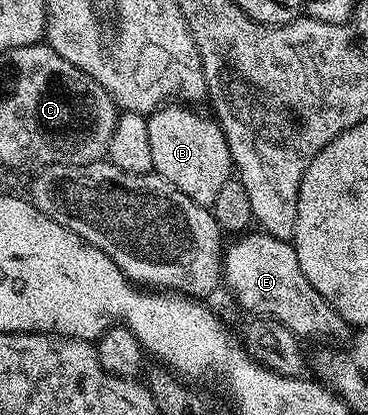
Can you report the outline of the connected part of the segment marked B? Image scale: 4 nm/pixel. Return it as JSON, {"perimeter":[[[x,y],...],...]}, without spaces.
{"perimeter":[[[167,103],[154,110],[146,117],[148,123],[148,144],[152,146],[153,172],[159,173],[176,191],[188,195],[198,205],[207,207],[213,206],[220,187],[232,179],[232,162],[230,159],[230,148],[226,142],[224,131],[213,116],[205,117],[202,113],[197,113],[197,108],[187,107],[182,103]]]}

